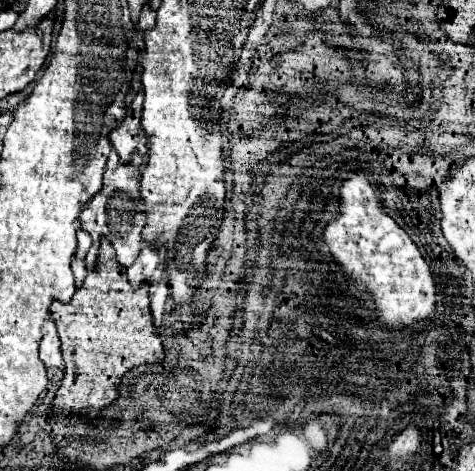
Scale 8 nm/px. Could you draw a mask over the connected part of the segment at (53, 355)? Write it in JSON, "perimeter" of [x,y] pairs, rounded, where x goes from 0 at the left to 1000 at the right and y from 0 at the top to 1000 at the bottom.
{"perimeter":[[[101,675],[93,692],[93,718],[84,726],[84,764],[97,781],[131,781],[131,743],[126,743],[126,718],[114,692],[114,679]]]}

